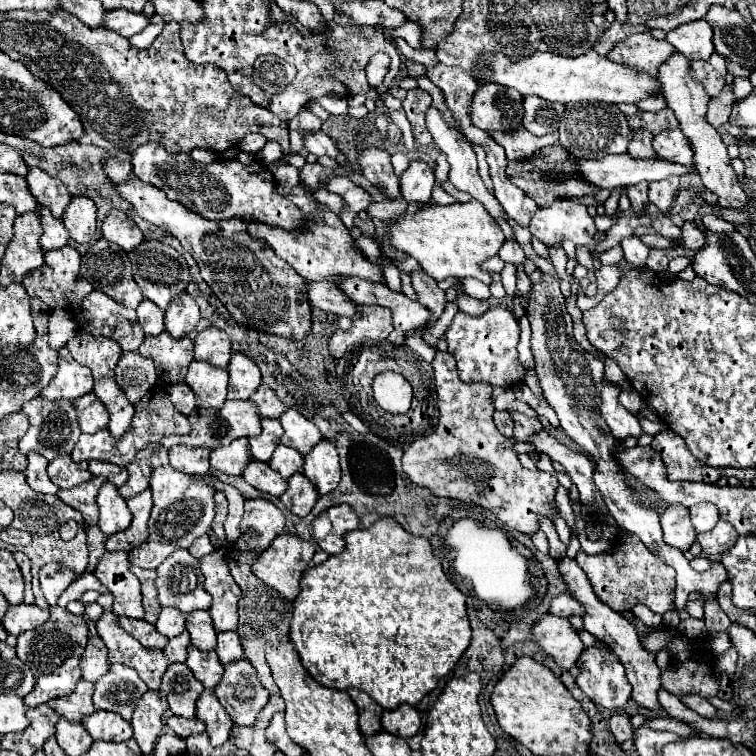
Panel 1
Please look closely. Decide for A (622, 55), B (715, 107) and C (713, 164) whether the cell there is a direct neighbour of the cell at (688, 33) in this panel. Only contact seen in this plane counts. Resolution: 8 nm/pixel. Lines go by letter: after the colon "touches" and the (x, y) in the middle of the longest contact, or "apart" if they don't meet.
A: touches (671, 44)
B: apart
C: touches (683, 55)

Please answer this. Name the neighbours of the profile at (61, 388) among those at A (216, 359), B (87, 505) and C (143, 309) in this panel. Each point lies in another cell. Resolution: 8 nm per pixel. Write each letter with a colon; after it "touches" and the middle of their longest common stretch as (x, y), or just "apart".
A: apart
B: apart
C: apart

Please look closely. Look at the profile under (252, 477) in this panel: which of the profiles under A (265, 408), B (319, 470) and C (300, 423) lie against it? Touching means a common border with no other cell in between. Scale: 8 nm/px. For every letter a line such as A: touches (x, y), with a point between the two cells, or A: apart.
A: apart
B: apart
C: apart

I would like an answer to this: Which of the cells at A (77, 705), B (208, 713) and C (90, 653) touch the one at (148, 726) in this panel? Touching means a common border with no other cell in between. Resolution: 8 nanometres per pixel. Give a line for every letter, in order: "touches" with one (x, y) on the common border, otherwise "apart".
A: apart
B: apart
C: apart

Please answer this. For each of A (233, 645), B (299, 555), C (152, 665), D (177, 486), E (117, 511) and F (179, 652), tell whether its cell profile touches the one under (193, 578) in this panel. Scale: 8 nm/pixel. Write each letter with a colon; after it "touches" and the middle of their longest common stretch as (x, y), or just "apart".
A: apart
B: apart
C: apart
D: touches (170, 554)
E: apart
F: apart

